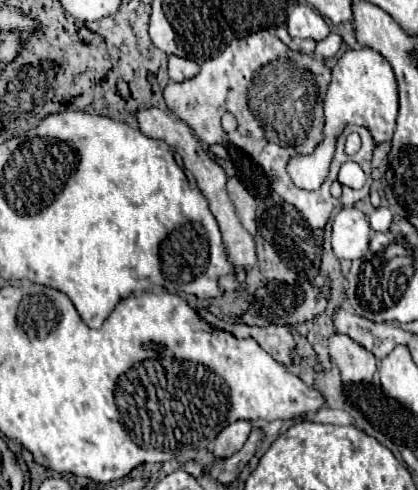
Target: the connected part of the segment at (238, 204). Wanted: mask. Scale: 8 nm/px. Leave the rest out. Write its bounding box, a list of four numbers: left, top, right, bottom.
[227,178,255,236]

